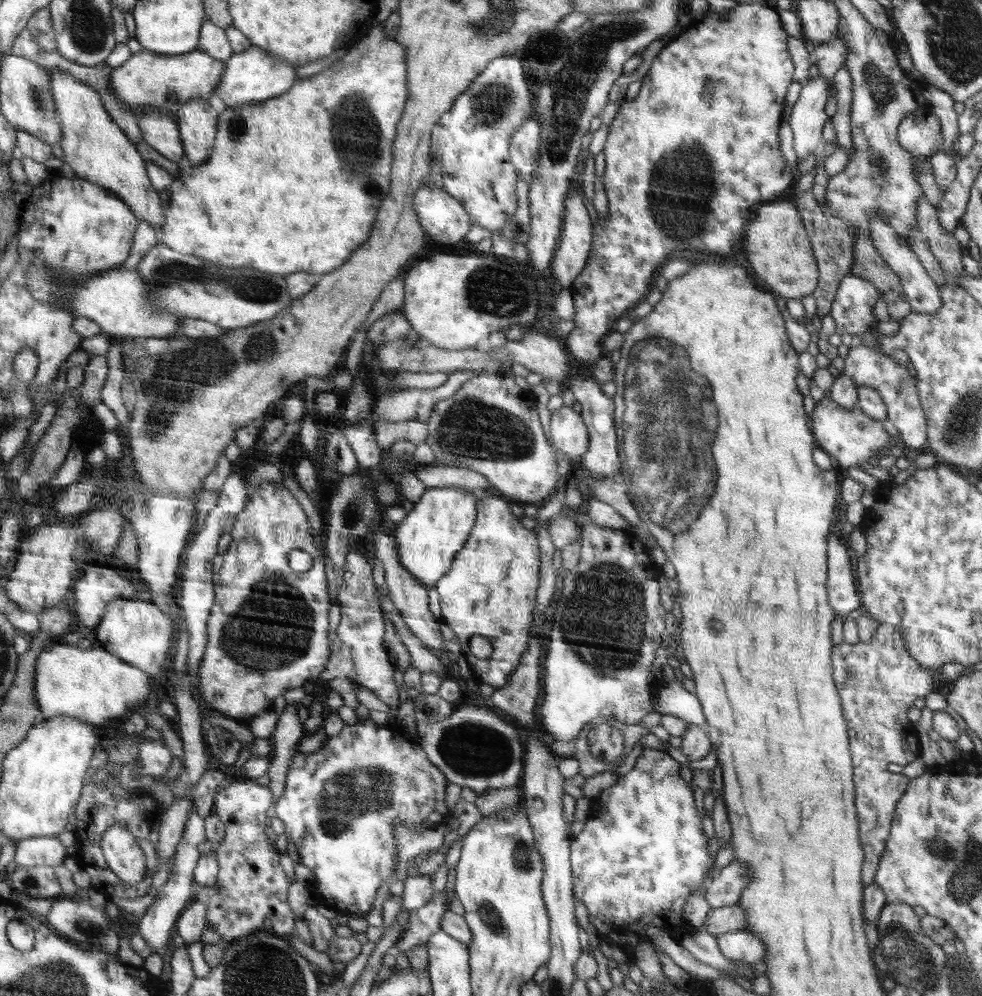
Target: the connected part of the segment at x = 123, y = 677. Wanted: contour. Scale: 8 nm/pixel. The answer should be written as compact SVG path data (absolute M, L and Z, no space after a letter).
M62 642L41 652L35 669L34 698L40 708L41 720L62 715L100 726L108 718L140 710L140 702L144 704L152 690L148 673L140 672L136 665L122 662L116 655L110 656L106 649L98 645L84 650L75 642Z

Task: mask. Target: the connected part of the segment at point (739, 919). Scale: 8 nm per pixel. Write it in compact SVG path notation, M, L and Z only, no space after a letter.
M733 904L732 906L720 907L717 909L710 909L707 914L706 923L698 930L692 929L692 931L706 931L712 936L716 937L718 935L726 934L727 932L734 932L745 928L747 925L747 912L738 904Z

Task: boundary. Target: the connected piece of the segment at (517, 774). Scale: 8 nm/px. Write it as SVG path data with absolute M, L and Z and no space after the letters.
M463 704L462 708L448 715L440 722L416 722L418 727L418 744L427 752L429 759L440 769L440 772L452 784L468 787L477 793L482 793L490 788L510 788L519 786L523 774L523 759L525 744L520 738L516 724L501 720L492 708L483 704Z

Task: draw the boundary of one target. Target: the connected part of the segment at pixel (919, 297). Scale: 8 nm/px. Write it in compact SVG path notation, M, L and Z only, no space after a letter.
M872 217L872 221L870 221L870 234L870 242L872 242L874 250L878 252L878 256L884 260L885 264L888 264L896 276L899 276L899 281L903 286L902 290L908 297L912 311L929 312L930 314L938 312L943 303L940 298L939 286L928 276L926 269L922 267L907 242L900 238L900 235L892 227L884 223L882 219L876 219L876 217Z

